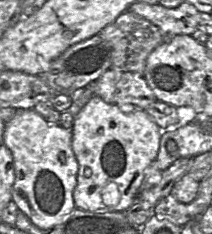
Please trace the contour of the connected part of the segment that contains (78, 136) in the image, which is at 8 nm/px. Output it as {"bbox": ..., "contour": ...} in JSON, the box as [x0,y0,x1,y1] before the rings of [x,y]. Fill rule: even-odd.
{"bbox":[71,96,162,212],"contour":[[[94,96],[74,117],[71,130],[72,149],[79,166],[77,184],[73,191],[76,208],[93,212],[126,211],[139,194],[146,167],[157,157],[162,129],[144,109],[107,103]]]}

